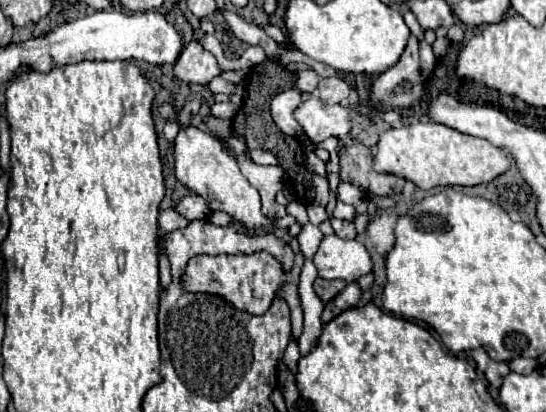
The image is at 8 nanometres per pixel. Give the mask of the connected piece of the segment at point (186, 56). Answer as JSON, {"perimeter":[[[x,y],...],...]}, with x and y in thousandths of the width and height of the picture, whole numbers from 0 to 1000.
{"perimeter":[[[346,100],[328,129],[317,177],[335,201],[368,201],[379,206],[390,187],[405,182],[405,163],[390,129],[372,119],[364,100]]]}

